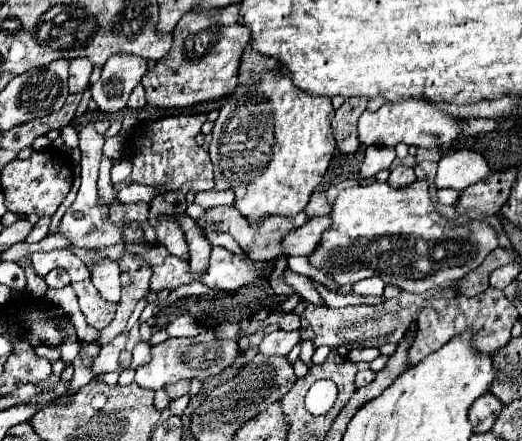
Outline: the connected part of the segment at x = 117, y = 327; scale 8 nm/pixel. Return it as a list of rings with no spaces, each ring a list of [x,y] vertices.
[[[123,250],[117,264],[119,264],[119,272],[121,272],[121,300],[119,300],[119,308],[117,308],[113,322],[99,330],[99,346],[111,344],[111,340],[119,332],[123,332],[135,304],[143,296],[149,294],[151,268],[147,266],[147,262],[143,262],[141,256],[137,256],[129,250]]]

